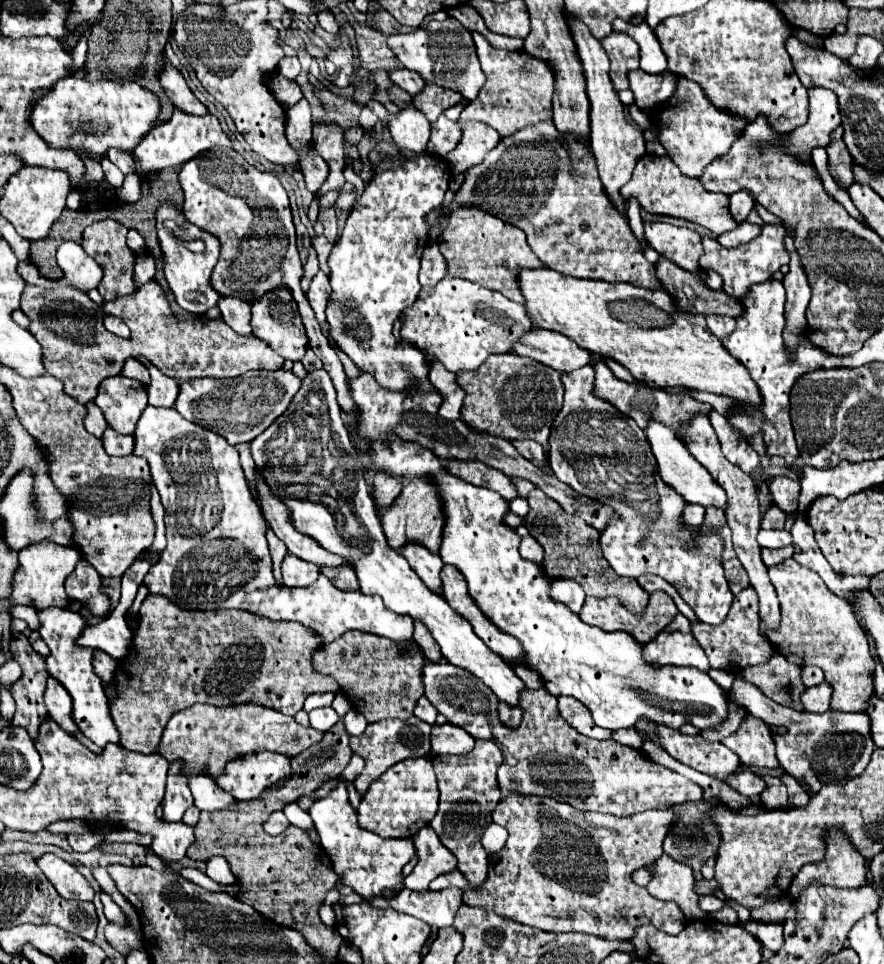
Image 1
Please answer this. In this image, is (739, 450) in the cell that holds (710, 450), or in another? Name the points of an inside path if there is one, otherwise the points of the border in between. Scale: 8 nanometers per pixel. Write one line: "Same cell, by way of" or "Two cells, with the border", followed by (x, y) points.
Two cells, with the border (708, 413), (723, 456), (732, 465), (737, 465), (742, 469), (744, 473), (751, 474)

